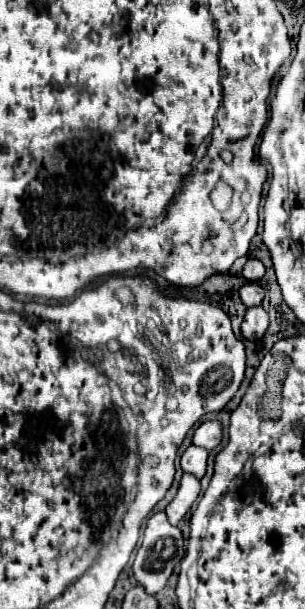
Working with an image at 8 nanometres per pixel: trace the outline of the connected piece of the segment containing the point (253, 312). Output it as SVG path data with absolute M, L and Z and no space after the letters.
M256 306L256 308L248 308L246 310L246 316L244 316L244 322L242 322L242 336L246 340L260 340L264 336L268 328L268 314L262 306Z

